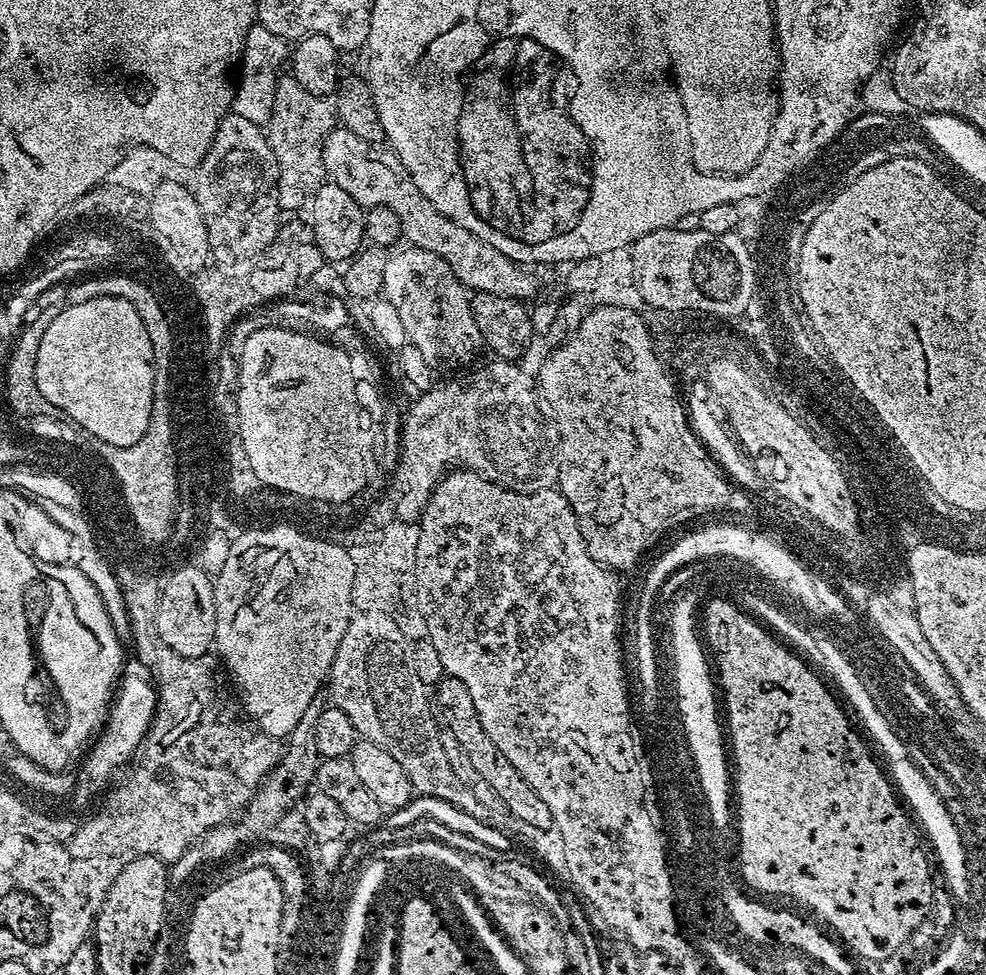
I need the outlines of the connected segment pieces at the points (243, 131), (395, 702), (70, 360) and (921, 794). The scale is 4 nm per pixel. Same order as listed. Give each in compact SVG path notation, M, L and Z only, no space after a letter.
M229 111L218 122L210 150L194 169L198 210L202 210L206 232L211 233L208 249L220 266L251 265L274 242L282 227L276 189L279 173L265 129Z
M377 608L372 613L348 620L346 634L342 634L342 642L338 642L338 654L334 654L334 662L330 666L326 681L326 693L332 698L331 707L342 710L342 714L350 718L357 737L374 742L374 746L382 746L382 750L387 750L401 764L402 770L406 770L406 776L410 778L413 789L420 796L444 799L458 810L478 818L479 822L489 824L491 817L486 814L486 809L483 805L476 805L472 795L468 795L468 792L461 788L461 784L457 783L456 775L453 775L452 768L448 766L448 761L453 757L442 739L442 728L430 699L429 685L427 688L420 677L416 652L412 649L413 641L402 627L401 621L392 616L395 615L391 611Z
M95 296L78 305L68 304L42 328L42 346L38 346L36 385L43 403L55 411L65 411L69 421L114 446L134 446L150 422L155 366L151 342L138 310L120 296Z
M889 751L886 754L887 771L890 773L891 783L894 785L895 791L906 801L907 807L910 809L911 815L918 821L919 827L924 827L923 835L928 835L927 843L932 843L931 851L934 853L934 860L940 863L940 868L944 871L944 884L947 891L951 892L953 888L956 890L951 894L957 901L964 902L968 897L968 862L967 854L960 842L959 830L952 823L948 811L944 809L942 798L937 794L934 786L922 774L922 770L913 762L911 754L898 751Z

